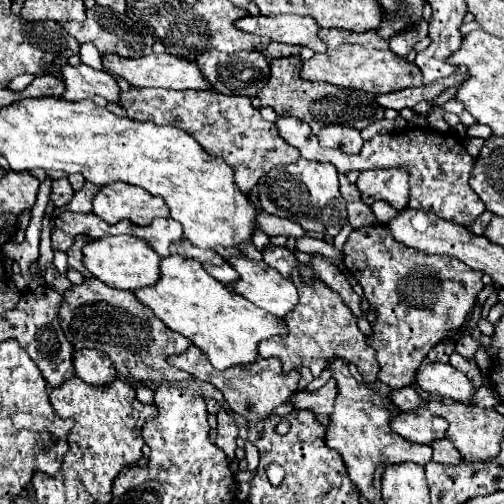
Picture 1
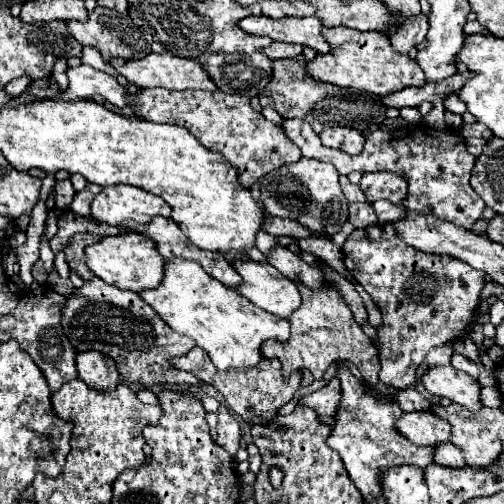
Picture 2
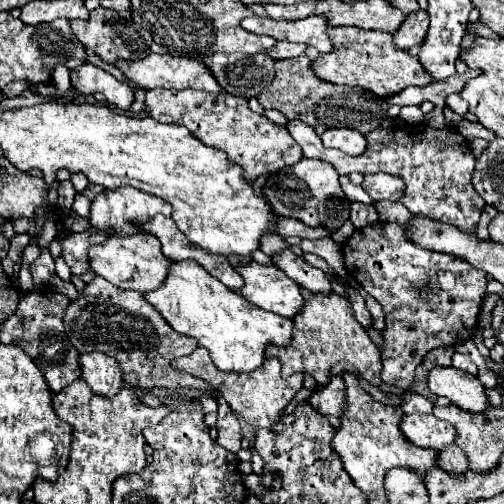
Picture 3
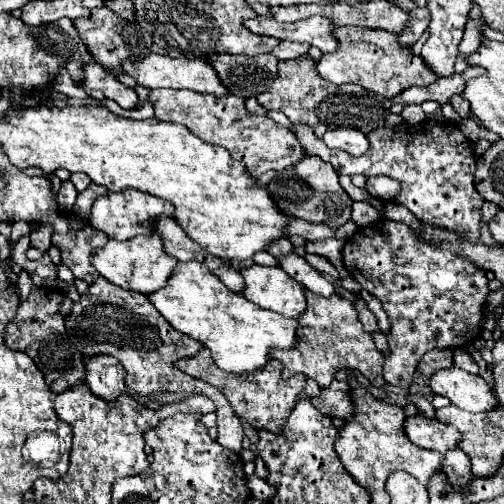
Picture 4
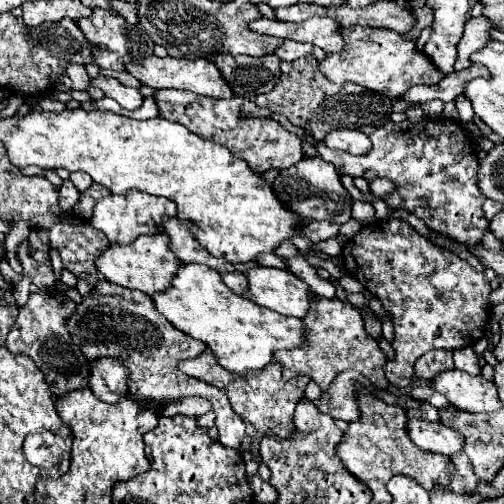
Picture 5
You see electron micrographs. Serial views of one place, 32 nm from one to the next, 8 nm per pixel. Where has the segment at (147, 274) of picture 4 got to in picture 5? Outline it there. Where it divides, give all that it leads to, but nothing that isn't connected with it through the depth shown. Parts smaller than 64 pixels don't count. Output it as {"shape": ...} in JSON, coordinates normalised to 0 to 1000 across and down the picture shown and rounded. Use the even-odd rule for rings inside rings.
{"shape":[[[306,464],[306,468],[274,468],[266,484],[214,484],[214,492],[190,512],[190,532],[194,540],[214,556],[234,567],[258,571],[258,575],[278,575],[302,587],[306,579],[325,579],[349,544],[349,532],[357,528],[353,512],[341,504],[333,492],[333,468],[325,464]]]}

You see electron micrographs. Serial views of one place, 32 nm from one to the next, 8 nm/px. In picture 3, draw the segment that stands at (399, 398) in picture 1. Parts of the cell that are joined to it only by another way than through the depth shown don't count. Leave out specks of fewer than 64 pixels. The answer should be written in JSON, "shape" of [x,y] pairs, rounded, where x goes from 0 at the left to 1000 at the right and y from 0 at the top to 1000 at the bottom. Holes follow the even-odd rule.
{"shape":[[[806,774],[798,782],[798,810],[802,810],[806,821],[817,821],[817,817],[841,817],[841,821],[849,821],[849,817],[857,817],[857,798],[845,794],[841,786],[817,778],[817,774]]]}

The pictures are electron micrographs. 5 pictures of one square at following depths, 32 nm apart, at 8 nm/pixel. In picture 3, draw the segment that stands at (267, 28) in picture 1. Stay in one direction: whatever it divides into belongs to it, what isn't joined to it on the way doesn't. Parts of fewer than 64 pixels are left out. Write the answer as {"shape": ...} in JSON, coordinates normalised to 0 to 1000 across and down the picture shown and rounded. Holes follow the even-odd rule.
{"shape":[[[496,32],[476,44],[476,52],[500,67],[536,71],[544,79],[567,83],[599,83],[607,91],[623,91],[627,99],[659,103],[659,83],[651,79],[651,48],[635,32],[611,32],[603,40],[540,40],[532,32],[512,36]]]}

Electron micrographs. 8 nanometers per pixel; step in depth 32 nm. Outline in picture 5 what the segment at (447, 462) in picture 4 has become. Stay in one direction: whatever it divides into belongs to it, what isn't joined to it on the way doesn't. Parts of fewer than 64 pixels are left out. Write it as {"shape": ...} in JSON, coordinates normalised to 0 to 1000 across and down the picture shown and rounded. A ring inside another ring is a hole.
{"shape":[[[909,897],[905,905],[893,905],[897,925],[905,929],[905,942],[895,946],[891,968],[905,980],[917,976],[940,976],[948,948],[937,937],[937,921],[929,921],[929,905],[921,905],[921,897]]]}

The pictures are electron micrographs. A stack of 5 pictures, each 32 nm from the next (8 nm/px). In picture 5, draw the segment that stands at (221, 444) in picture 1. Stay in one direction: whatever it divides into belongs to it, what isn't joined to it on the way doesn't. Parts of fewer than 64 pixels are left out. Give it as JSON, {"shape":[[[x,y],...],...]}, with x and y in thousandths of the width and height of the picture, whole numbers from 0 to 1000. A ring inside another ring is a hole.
{"shape":[[[198,556],[198,563],[183,571],[183,583],[167,587],[163,599],[151,603],[151,619],[135,631],[135,659],[143,667],[143,679],[167,698],[175,714],[222,706],[250,726],[258,790],[337,798],[369,786],[401,786],[417,794],[429,817],[433,877],[448,889],[476,893],[488,845],[480,829],[460,813],[448,782],[437,770],[377,750],[353,734],[357,714],[397,706],[409,694],[409,683],[385,675],[381,667],[369,667],[333,635],[325,635],[325,627],[306,611],[306,599],[294,583]]]}

